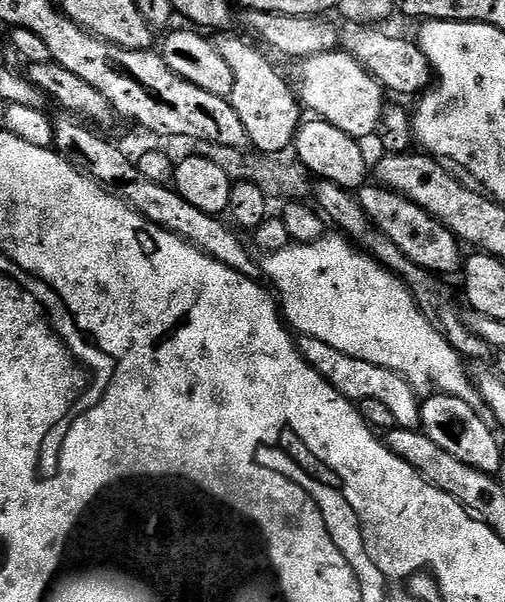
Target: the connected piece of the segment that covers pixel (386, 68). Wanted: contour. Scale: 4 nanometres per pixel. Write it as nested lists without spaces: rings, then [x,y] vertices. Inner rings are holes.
[[[361,26],[351,29],[351,34],[343,33],[340,42],[346,53],[356,59],[382,85],[383,90],[391,95],[421,95],[432,82],[430,61],[424,56],[417,41],[410,39],[409,42],[406,38],[397,38],[394,34],[385,34],[383,30],[385,29]]]

